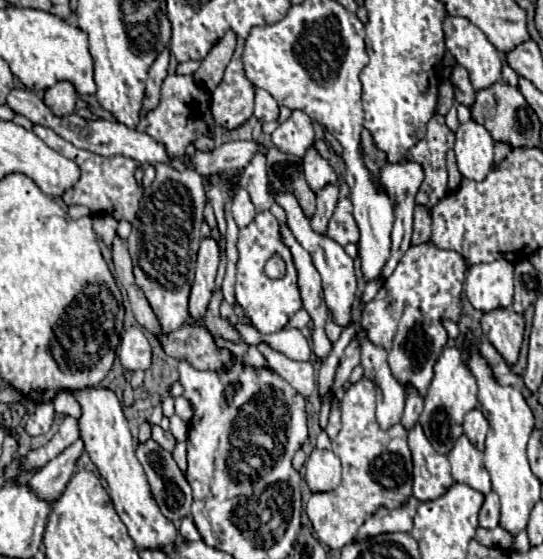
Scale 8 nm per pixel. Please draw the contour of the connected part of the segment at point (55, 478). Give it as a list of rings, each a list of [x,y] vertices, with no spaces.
[[[82,440],[74,442],[70,448],[66,448],[60,456],[56,456],[54,460],[50,460],[44,468],[40,468],[30,480],[28,480],[28,488],[46,502],[54,502],[62,490],[66,488],[70,476],[74,474],[74,462],[78,460],[78,456],[82,454],[84,444]]]

